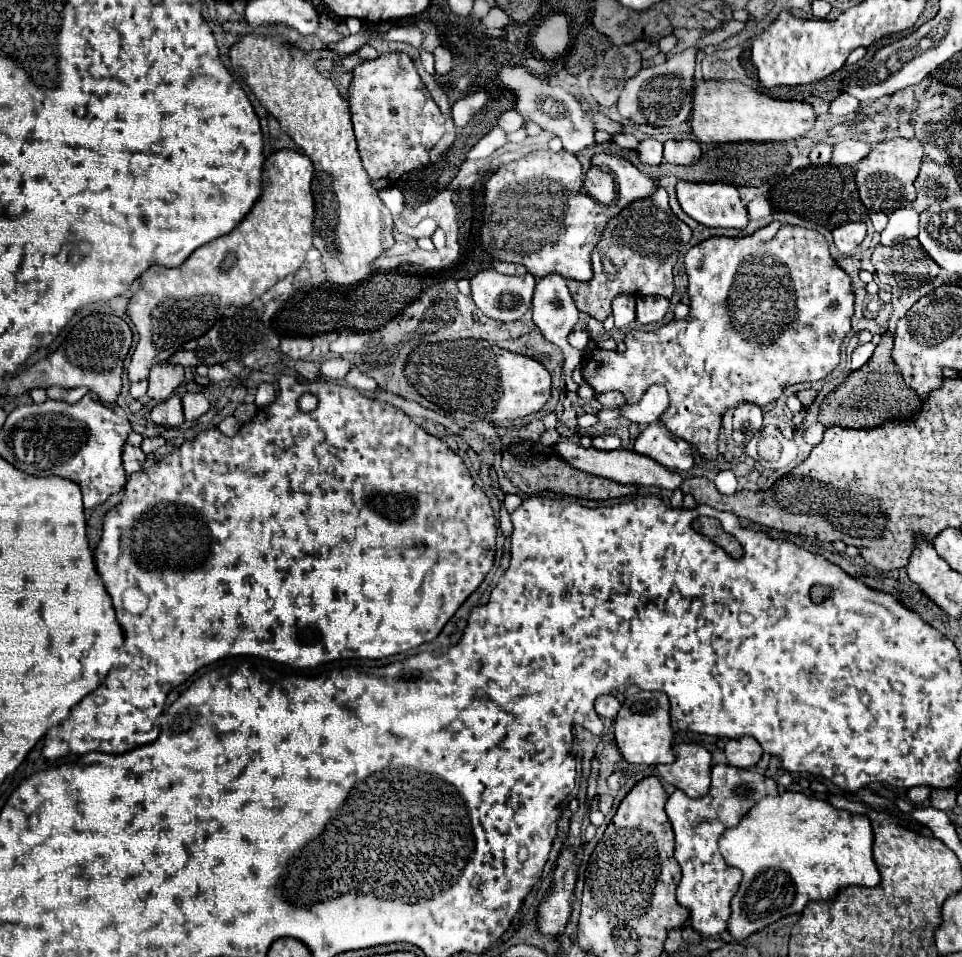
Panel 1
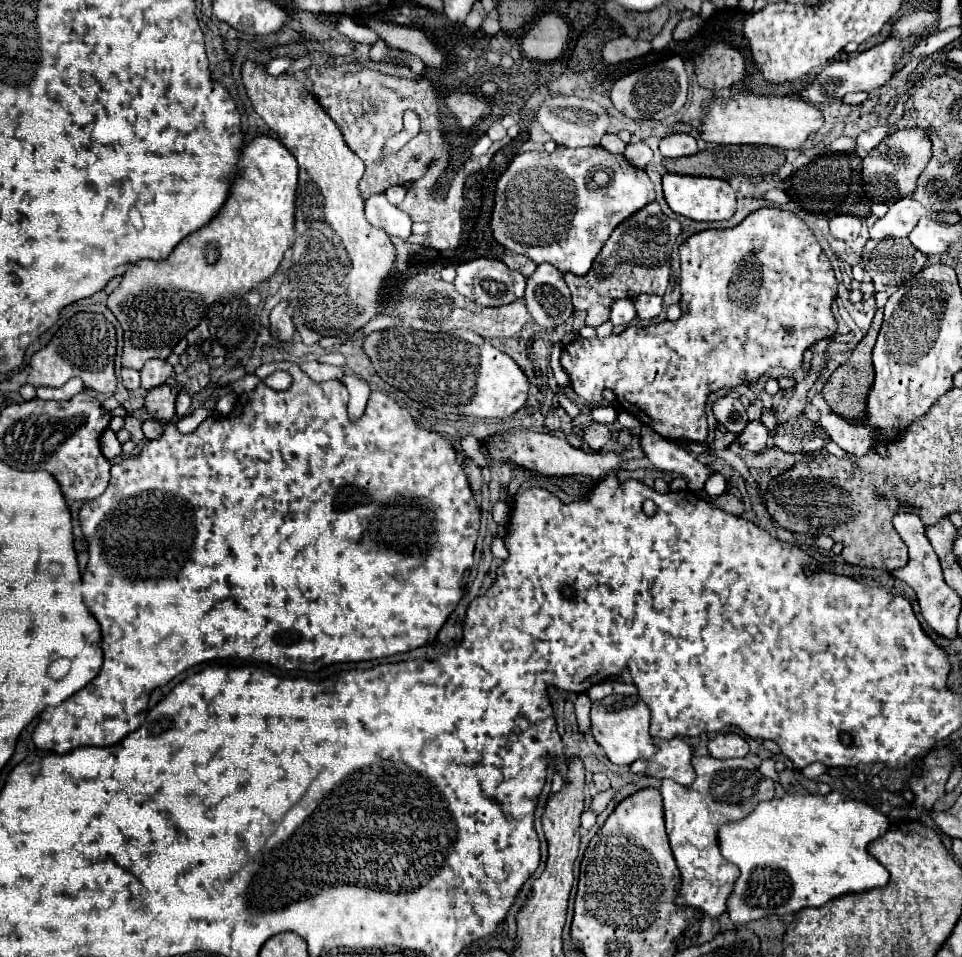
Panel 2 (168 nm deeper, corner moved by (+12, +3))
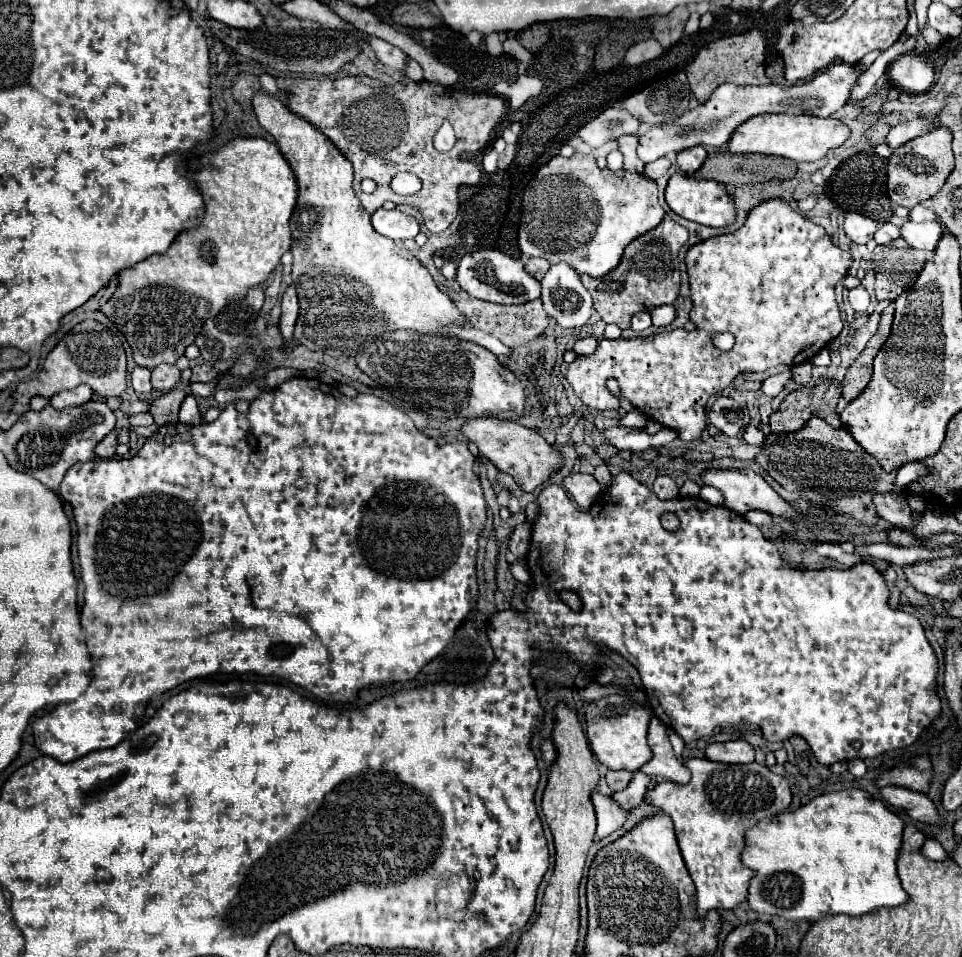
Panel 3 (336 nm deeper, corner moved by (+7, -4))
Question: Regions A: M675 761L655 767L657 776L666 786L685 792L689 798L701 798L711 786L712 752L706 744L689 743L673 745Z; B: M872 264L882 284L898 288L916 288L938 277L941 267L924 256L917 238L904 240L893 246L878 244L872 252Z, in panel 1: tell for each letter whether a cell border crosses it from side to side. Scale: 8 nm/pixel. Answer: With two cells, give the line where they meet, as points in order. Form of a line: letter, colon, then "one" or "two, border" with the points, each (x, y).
A: one
B: one

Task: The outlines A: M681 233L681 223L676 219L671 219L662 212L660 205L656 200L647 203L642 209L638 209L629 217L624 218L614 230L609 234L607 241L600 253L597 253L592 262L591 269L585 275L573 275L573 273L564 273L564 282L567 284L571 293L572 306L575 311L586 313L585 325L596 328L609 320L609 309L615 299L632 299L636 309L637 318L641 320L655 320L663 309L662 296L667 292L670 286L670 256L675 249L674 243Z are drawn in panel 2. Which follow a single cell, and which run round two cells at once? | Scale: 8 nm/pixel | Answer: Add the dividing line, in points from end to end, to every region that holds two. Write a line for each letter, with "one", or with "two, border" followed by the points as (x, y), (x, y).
A: two, border (661, 296), (643, 293), (632, 299)

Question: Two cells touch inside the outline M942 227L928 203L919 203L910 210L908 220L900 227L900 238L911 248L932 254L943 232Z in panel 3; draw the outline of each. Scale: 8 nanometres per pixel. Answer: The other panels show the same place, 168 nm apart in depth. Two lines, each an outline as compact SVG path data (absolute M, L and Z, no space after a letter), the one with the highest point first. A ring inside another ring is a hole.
M919 203L913 209L910 210L908 219L911 221L937 221L940 222L939 217L928 206L928 203Z
M908 219L900 227L900 238L911 248L927 251L928 254L932 254L943 232L942 227L943 225L937 221L918 222Z

